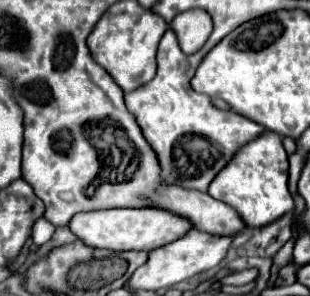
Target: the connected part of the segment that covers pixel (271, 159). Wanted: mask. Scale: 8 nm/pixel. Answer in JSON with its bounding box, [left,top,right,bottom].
[208,131,294,227]

